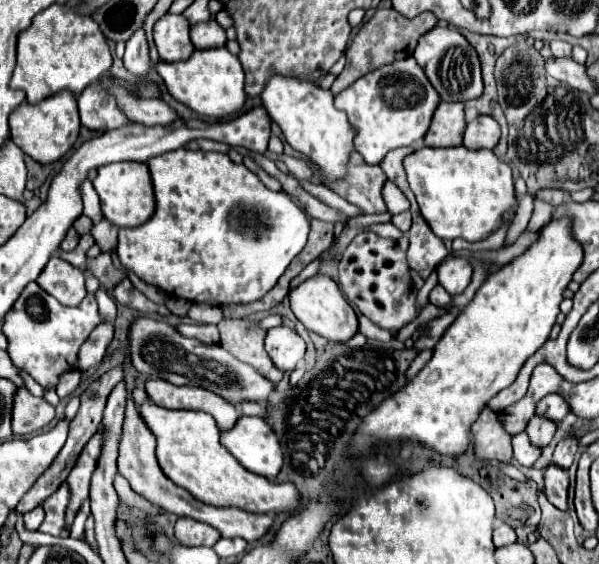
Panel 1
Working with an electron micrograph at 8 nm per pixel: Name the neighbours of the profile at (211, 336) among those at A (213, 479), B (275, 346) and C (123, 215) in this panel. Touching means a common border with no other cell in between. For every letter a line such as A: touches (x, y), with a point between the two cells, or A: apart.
A: apart
B: apart
C: apart

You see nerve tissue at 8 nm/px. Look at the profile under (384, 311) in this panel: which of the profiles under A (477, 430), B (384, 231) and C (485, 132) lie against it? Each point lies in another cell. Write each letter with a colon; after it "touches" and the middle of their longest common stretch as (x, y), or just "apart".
A: apart
B: touches (382, 236)
C: apart

